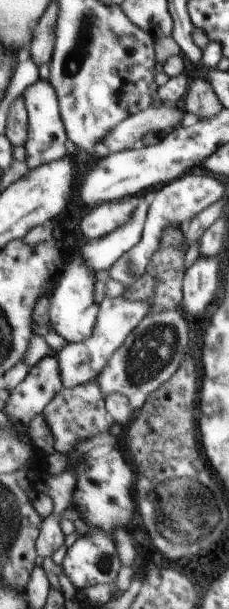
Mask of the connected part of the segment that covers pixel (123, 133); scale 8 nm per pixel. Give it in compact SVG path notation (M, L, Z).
M150 107L130 115L118 125L114 125L104 135L104 152L107 154L133 150L139 146L146 133L164 133L181 127L186 112L179 107Z

